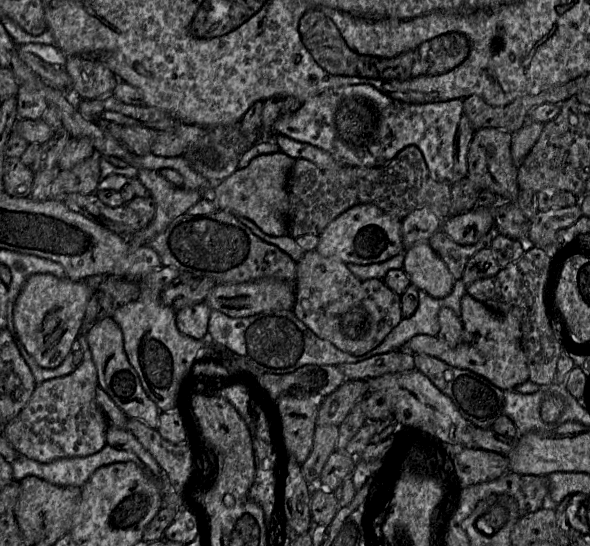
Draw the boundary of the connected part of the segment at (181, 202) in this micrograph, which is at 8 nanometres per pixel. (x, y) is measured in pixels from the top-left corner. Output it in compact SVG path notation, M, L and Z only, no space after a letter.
M141 168L136 177L150 191L150 196L156 203L156 211L145 228L128 237L128 243L132 249L149 245L172 221L187 213L203 198L202 191L176 187L155 170Z

